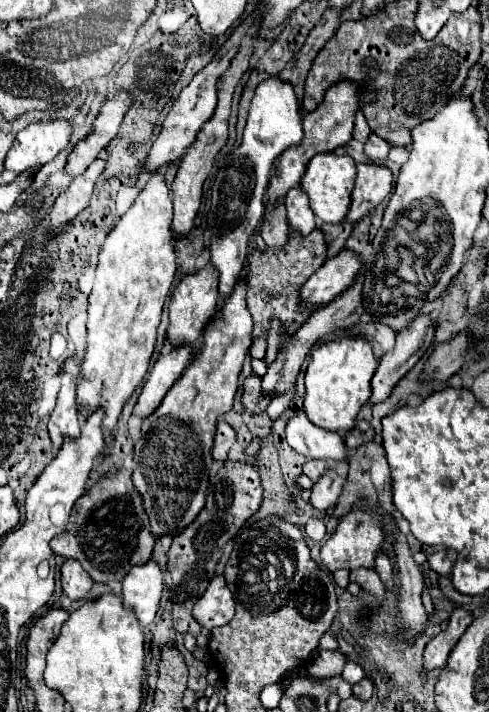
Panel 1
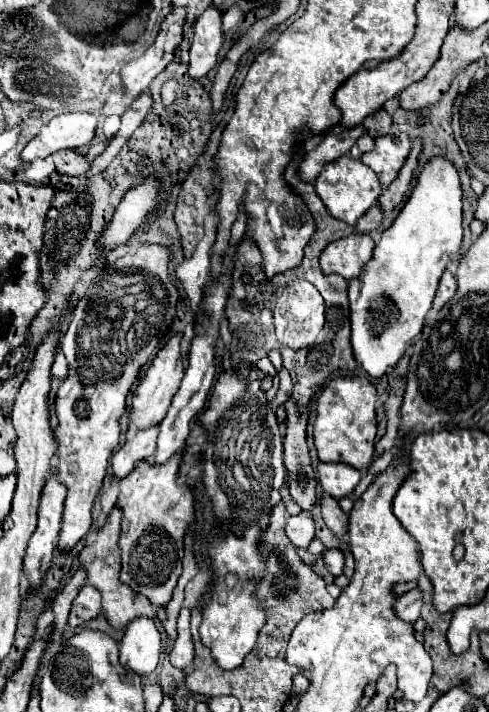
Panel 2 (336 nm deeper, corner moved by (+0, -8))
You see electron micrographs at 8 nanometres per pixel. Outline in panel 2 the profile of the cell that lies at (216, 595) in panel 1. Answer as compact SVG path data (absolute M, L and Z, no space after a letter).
M182 608L178 618L178 640L174 644L174 650L170 652L170 662L178 670L186 670L194 664L194 642L190 634L190 610Z

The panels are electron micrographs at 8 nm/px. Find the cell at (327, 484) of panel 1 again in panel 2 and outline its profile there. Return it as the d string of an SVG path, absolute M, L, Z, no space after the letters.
M300 512L296 516L286 518L286 534L296 548L306 548L314 538L314 532L316 524L312 512Z

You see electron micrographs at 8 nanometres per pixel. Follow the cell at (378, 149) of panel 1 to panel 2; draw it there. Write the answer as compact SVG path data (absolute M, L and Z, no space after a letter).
M380 110L380 112L376 112L374 116L370 116L366 122L364 122L364 128L366 128L366 132L370 134L370 136L386 136L388 132L390 132L390 128L392 128L392 120L390 120L390 116L384 112L384 110Z

